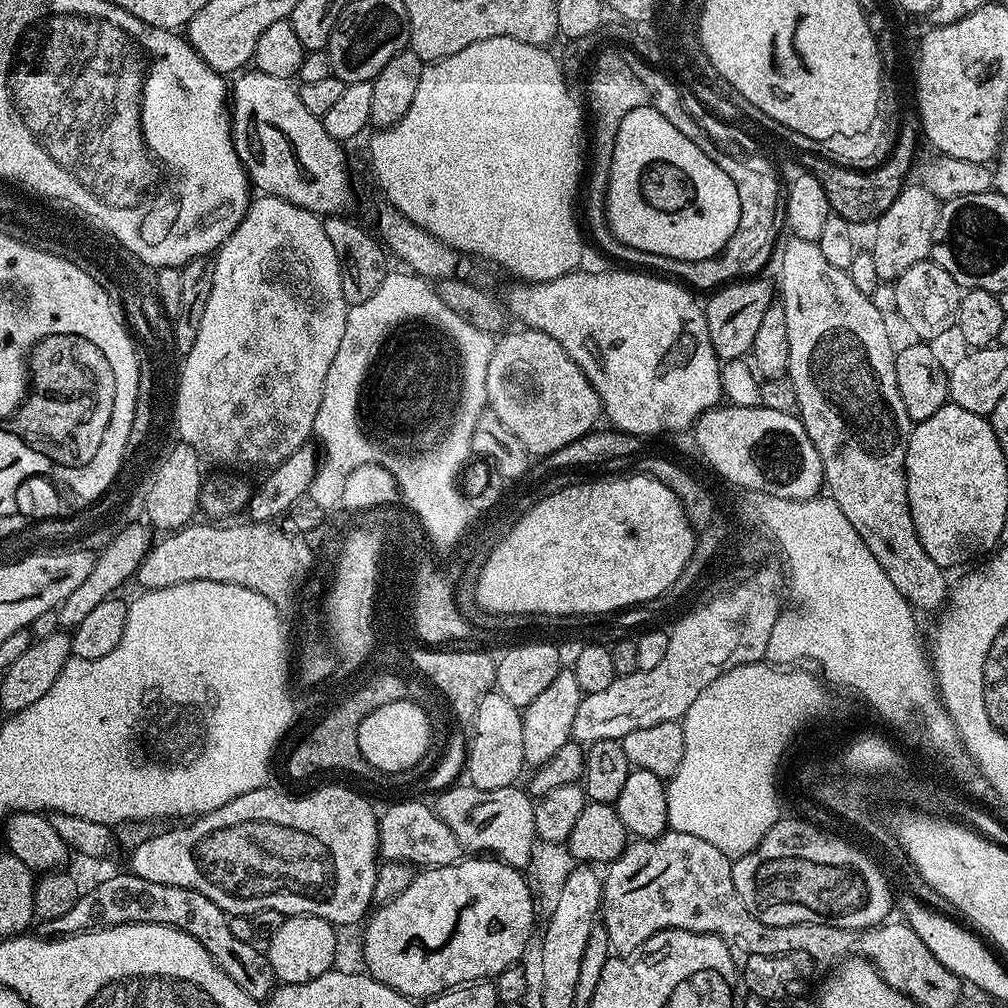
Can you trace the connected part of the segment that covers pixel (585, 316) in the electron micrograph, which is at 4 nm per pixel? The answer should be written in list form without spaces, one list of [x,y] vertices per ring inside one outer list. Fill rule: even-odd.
[[[620,270],[624,272],[584,271],[567,272],[566,275],[553,280],[516,282],[516,285],[505,296],[502,296],[502,303],[506,307],[509,317],[516,319],[517,316],[523,327],[533,328],[542,334],[550,334],[550,338],[554,338],[554,342],[558,342],[562,346],[562,350],[566,350],[566,354],[570,354],[570,358],[574,358],[574,362],[578,362],[582,374],[586,374],[586,378],[592,383],[598,394],[600,407],[606,420],[608,416],[607,423],[615,428],[617,432],[629,432],[635,436],[647,438],[647,436],[660,436],[663,432],[680,432],[683,428],[691,429],[696,421],[700,419],[702,413],[709,412],[710,409],[717,407],[722,400],[720,386],[722,361],[717,358],[714,346],[708,337],[704,308],[701,305],[696,305],[696,300],[692,297],[695,295],[685,285],[659,274],[649,274],[644,270]]]

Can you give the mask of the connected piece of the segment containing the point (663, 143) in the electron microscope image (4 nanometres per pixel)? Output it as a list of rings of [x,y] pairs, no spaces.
[[[635,108],[622,118],[610,162],[606,219],[623,244],[675,260],[705,260],[723,252],[739,217],[734,182],[656,108]]]

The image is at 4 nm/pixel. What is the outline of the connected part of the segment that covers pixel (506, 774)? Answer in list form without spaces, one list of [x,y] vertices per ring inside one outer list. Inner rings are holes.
[[[495,690],[487,692],[478,702],[478,710],[470,725],[468,742],[468,763],[466,780],[478,790],[502,790],[511,788],[517,783],[520,771],[526,768],[522,754],[522,712],[502,698]]]

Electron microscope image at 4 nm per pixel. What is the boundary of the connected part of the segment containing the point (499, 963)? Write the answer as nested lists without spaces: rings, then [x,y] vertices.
[[[461,858],[456,864],[442,866],[441,868],[425,868],[394,898],[389,904],[381,904],[367,917],[363,925],[365,969],[367,975],[374,977],[378,982],[390,986],[395,992],[413,998],[427,998],[437,996],[459,984],[468,984],[472,980],[487,980],[502,974],[502,970],[519,965],[520,955],[525,949],[526,940],[534,933],[532,923],[536,920],[536,908],[532,905],[533,889],[529,881],[524,881],[525,873],[518,868],[511,868],[503,860],[495,858]]]

